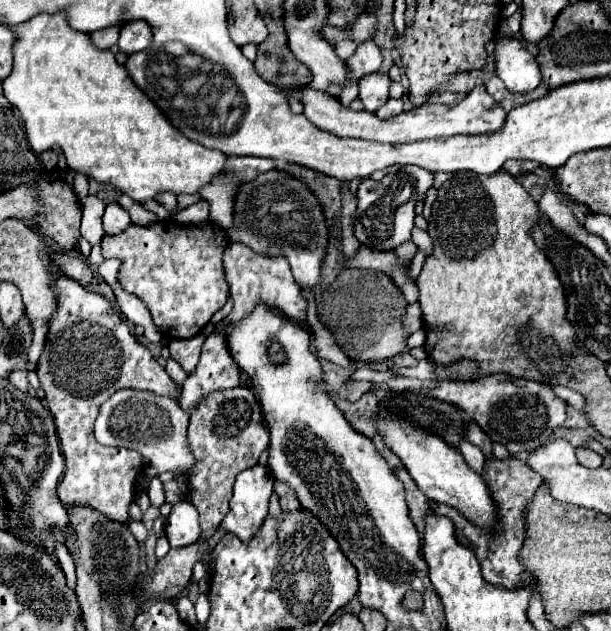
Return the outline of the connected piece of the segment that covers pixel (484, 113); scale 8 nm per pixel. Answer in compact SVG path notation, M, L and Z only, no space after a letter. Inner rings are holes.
M475 86L473 92L459 102L423 104L413 110L401 112L391 120L379 120L373 112L367 112L367 110L355 112L351 108L343 108L335 96L325 96L319 92L305 92L301 102L305 104L305 116L317 128L341 138L369 140L369 142L381 142L381 144L403 144L403 142L417 142L417 140L429 140L429 138L447 138L457 134L485 134L501 128L507 116L505 110L487 94L485 86Z

